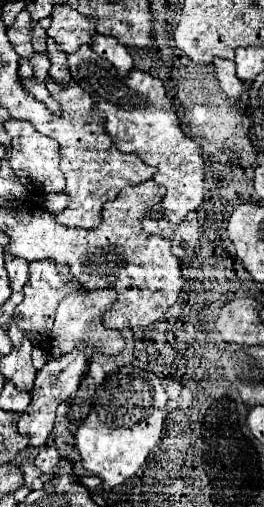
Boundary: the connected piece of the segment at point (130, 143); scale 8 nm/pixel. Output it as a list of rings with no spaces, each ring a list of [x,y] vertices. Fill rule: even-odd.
[[[84,45],[74,55],[68,55],[68,69],[72,79],[94,99],[116,147],[120,147],[120,151],[144,157],[148,165],[158,169],[154,181],[164,185],[168,193],[162,199],[162,213],[158,213],[154,219],[166,219],[168,223],[180,225],[184,217],[202,203],[206,163],[202,159],[200,145],[186,137],[180,129],[176,107],[166,95],[162,81],[138,69],[130,71],[128,77],[120,77],[108,61],[100,59],[92,51],[90,45]]]

